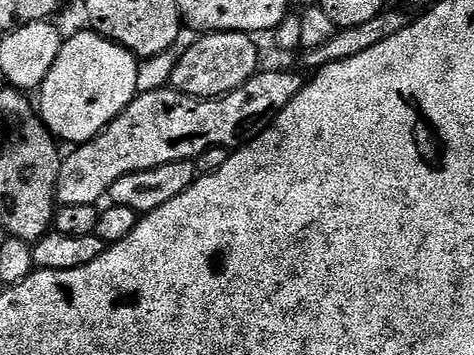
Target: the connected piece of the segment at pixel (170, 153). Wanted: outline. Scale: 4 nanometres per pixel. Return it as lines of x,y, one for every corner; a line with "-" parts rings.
259,70
238,89
232,89
230,93
210,99
186,96
170,86
152,90
151,93
139,92
134,101
102,133
93,136
86,144
77,145
71,151
74,153
63,159
62,169
58,175
57,199
62,204
97,205
98,199
101,196
103,199
109,193
110,187
130,172
152,170
168,162
193,161
209,148
233,149
267,127
274,117
284,110
284,106
288,106
288,102
292,102
292,98
300,94
303,83
303,77
298,77
294,72

